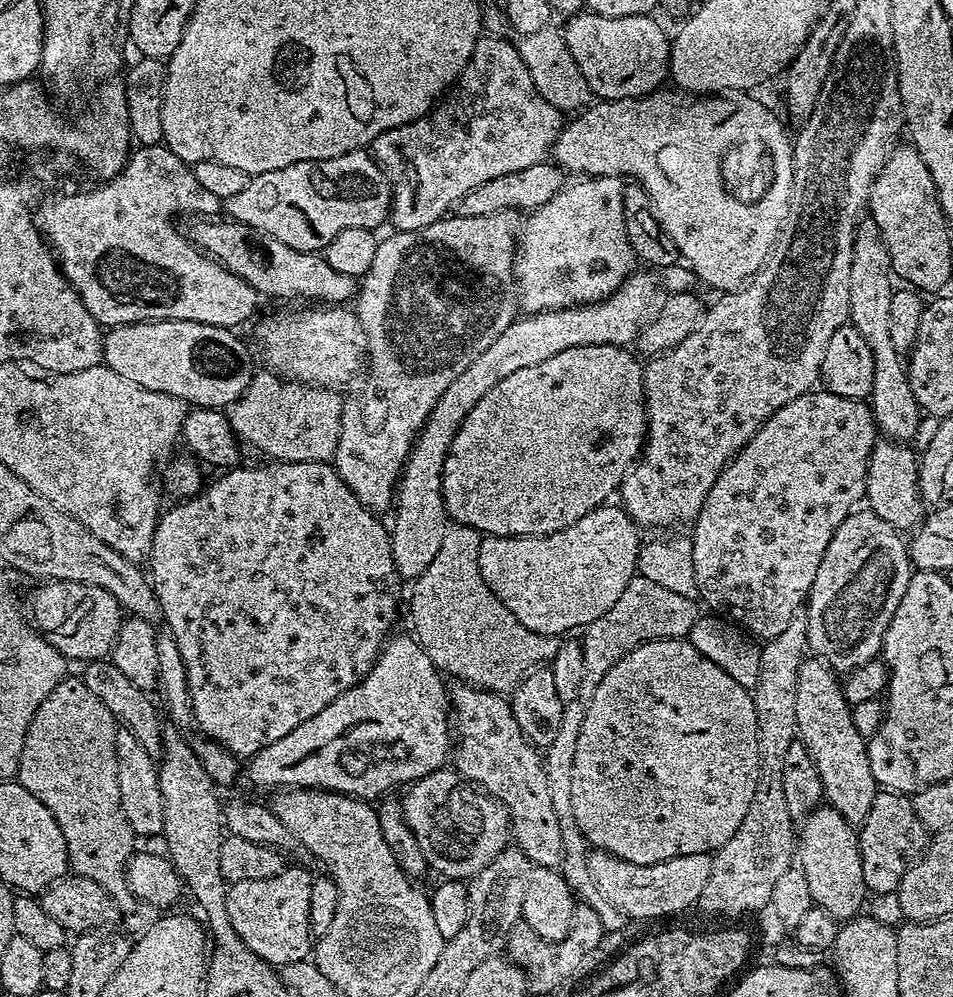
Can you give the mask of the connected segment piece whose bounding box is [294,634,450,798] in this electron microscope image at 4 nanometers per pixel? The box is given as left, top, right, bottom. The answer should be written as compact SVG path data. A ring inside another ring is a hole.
M389 635L385 639L380 655L376 657L376 663L364 679L342 693L332 703L331 708L322 710L314 718L298 725L294 738L296 752L302 748L304 754L308 752L310 746L328 742L342 728L346 732L349 728L346 722L348 710L352 710L355 717L358 713L362 713L365 718L370 718L370 724L354 727L354 744L350 744L350 754L362 754L362 742L358 740L364 740L369 746L396 744L400 740L401 746L404 747L404 760L380 760L377 764L369 763L365 768L354 768L352 772L354 782L376 780L377 798L383 797L399 784L411 785L413 781L443 769L446 764L444 759L447 761L450 756L450 743L448 744L450 692L447 687L444 689L444 684L440 681L442 673L436 663L425 654L423 645L415 636L396 635Z

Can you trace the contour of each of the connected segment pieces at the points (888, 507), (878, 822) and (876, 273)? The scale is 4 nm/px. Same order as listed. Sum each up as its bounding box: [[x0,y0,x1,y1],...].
[[865,442,926,532],[859,791,930,893],[850,230,921,442]]

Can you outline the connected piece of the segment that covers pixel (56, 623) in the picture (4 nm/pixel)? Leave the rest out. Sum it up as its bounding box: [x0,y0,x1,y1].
[26,580,126,661]

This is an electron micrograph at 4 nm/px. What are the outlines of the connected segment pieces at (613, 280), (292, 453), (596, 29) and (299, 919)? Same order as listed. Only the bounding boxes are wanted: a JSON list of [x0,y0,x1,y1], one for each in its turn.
[[514,176,634,314],[227,370,344,462],[562,10,670,102],[228,868,314,966]]

